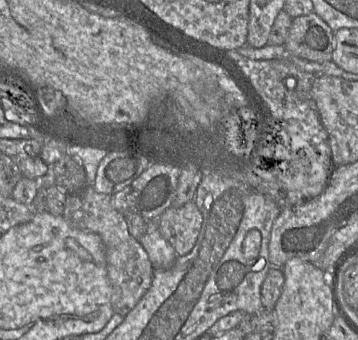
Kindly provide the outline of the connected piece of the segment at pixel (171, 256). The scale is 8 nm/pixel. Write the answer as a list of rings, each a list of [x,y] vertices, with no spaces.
[[[149,220],[147,224],[147,232],[140,238],[139,242],[147,252],[155,270],[170,269],[177,258],[173,246],[161,235],[158,220]]]

